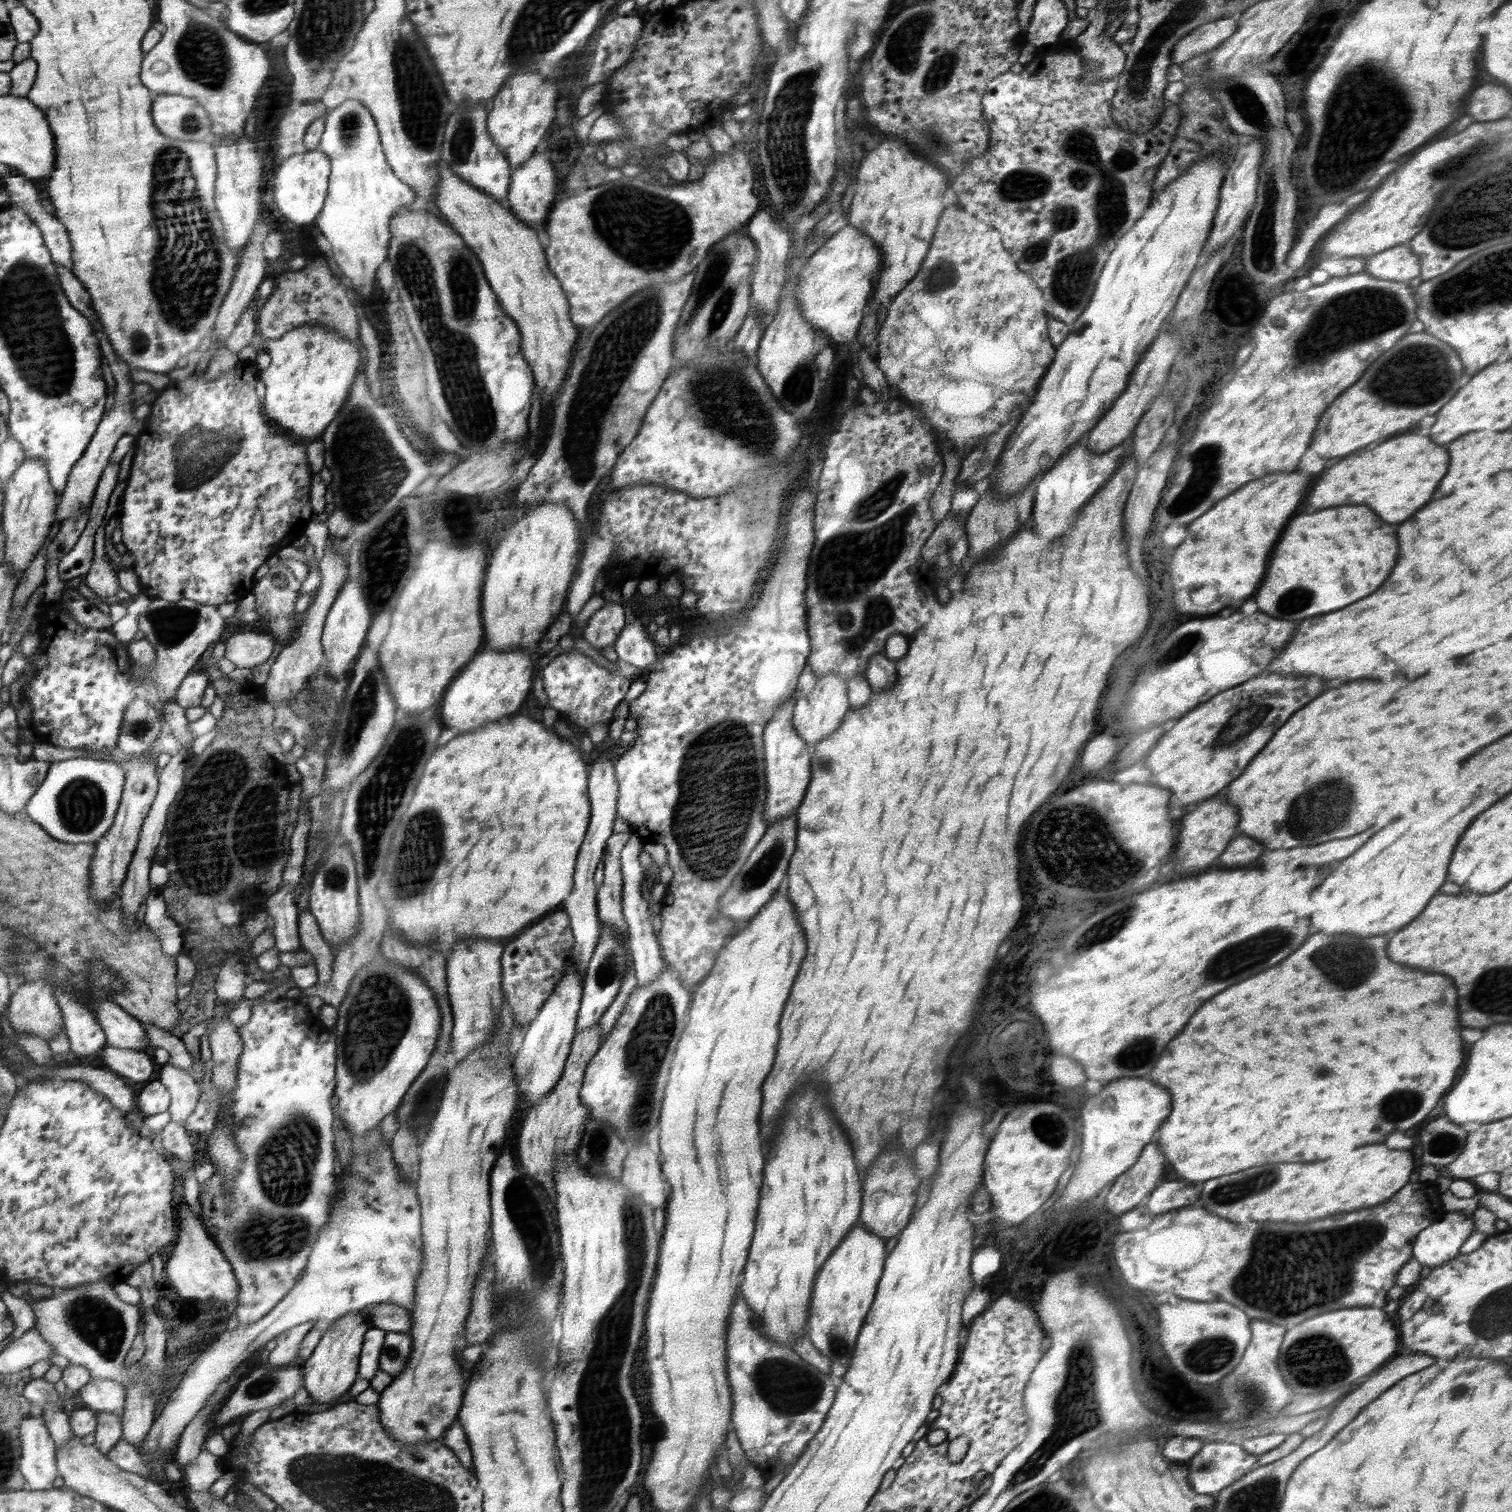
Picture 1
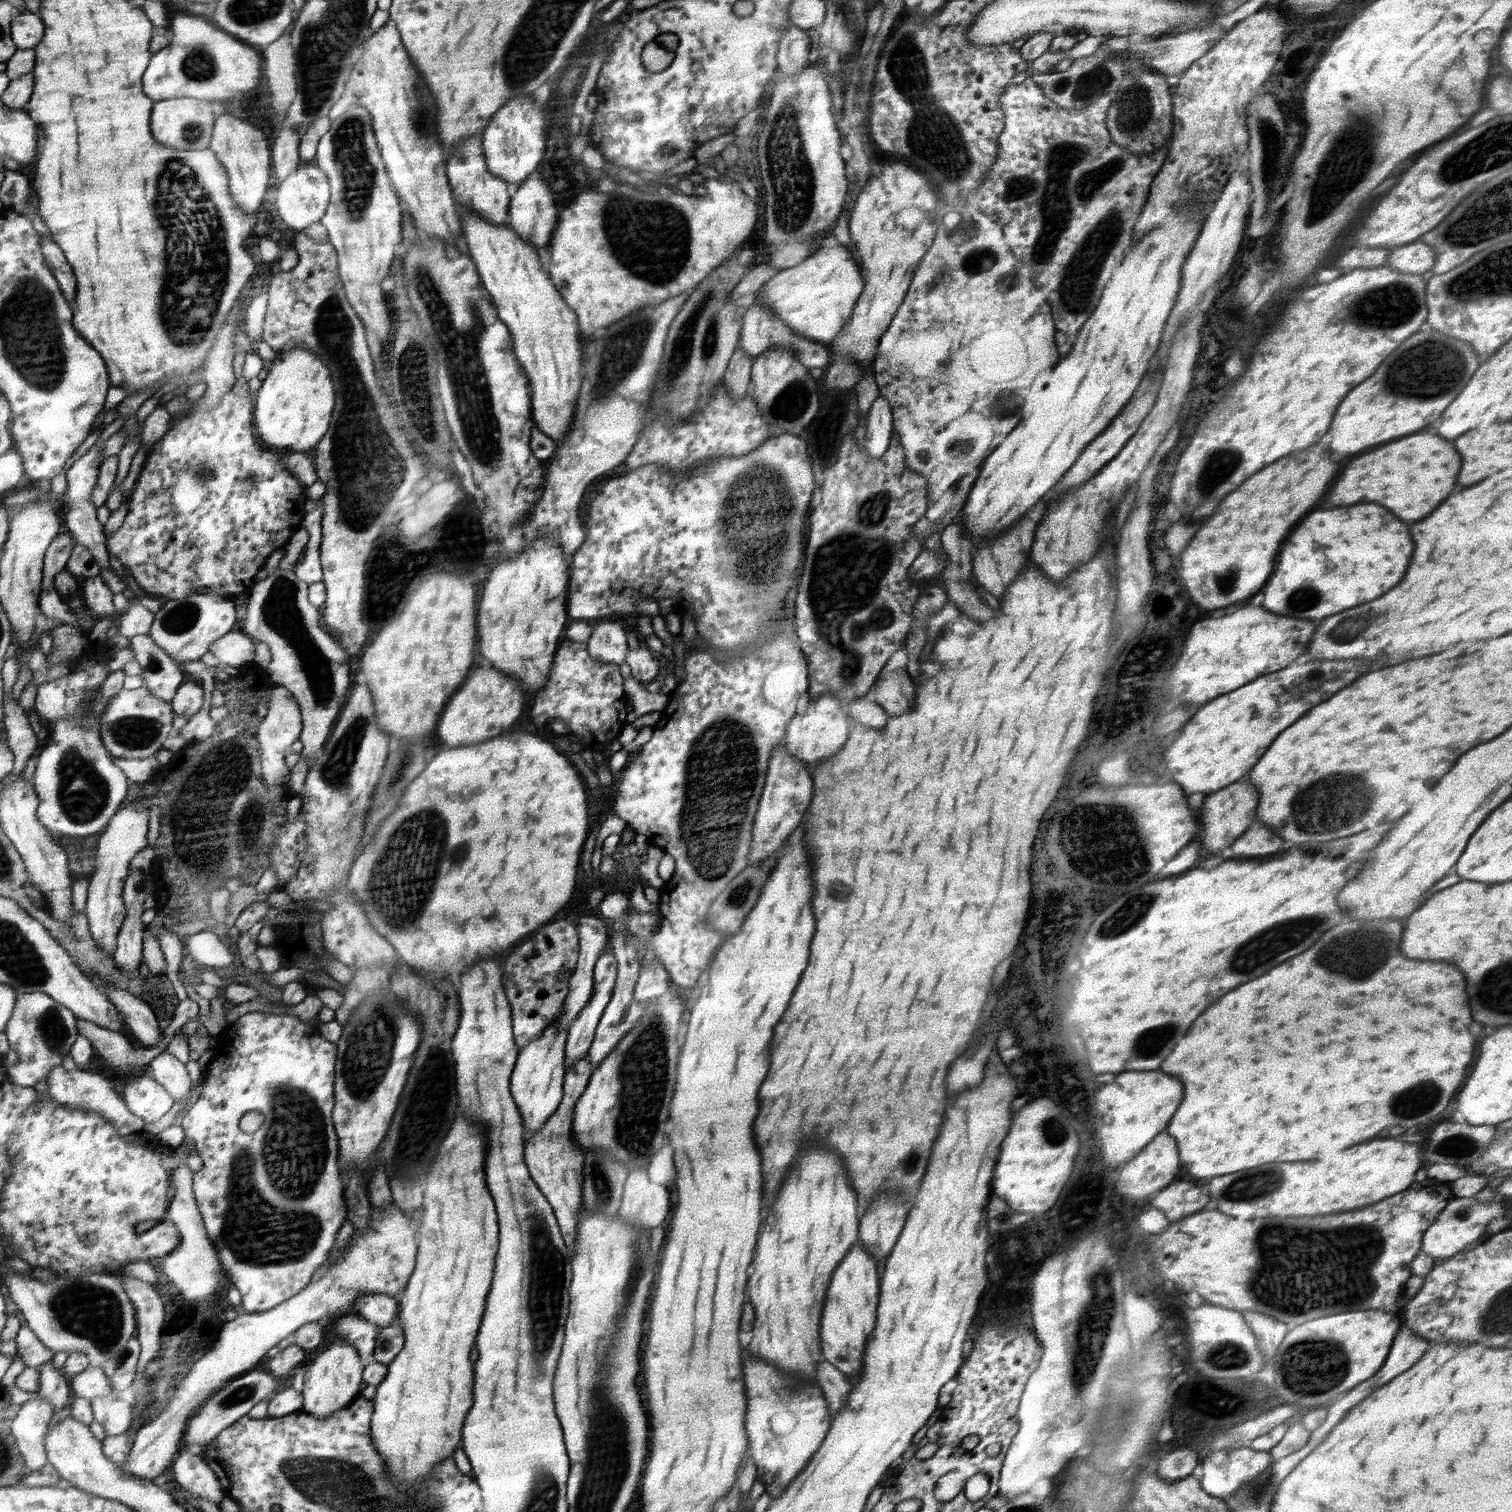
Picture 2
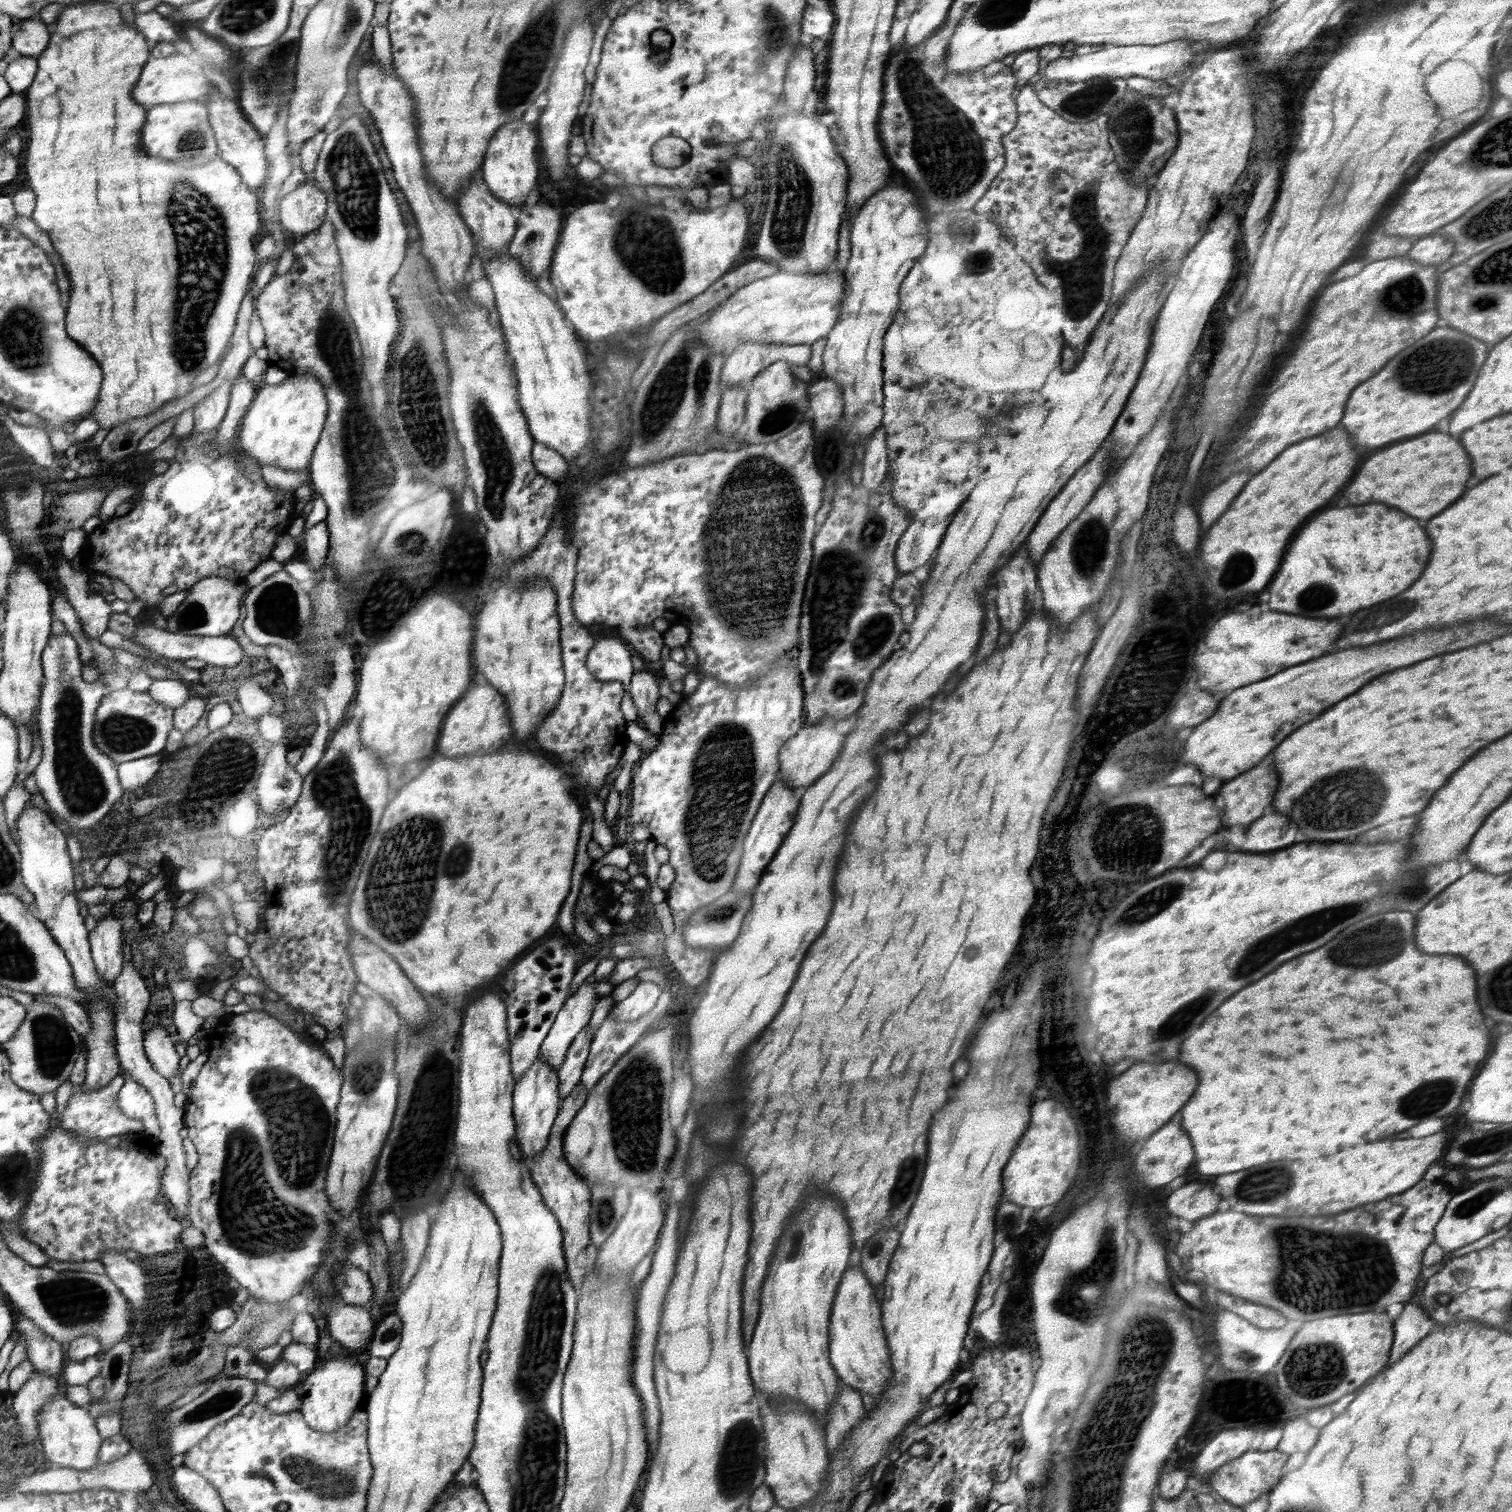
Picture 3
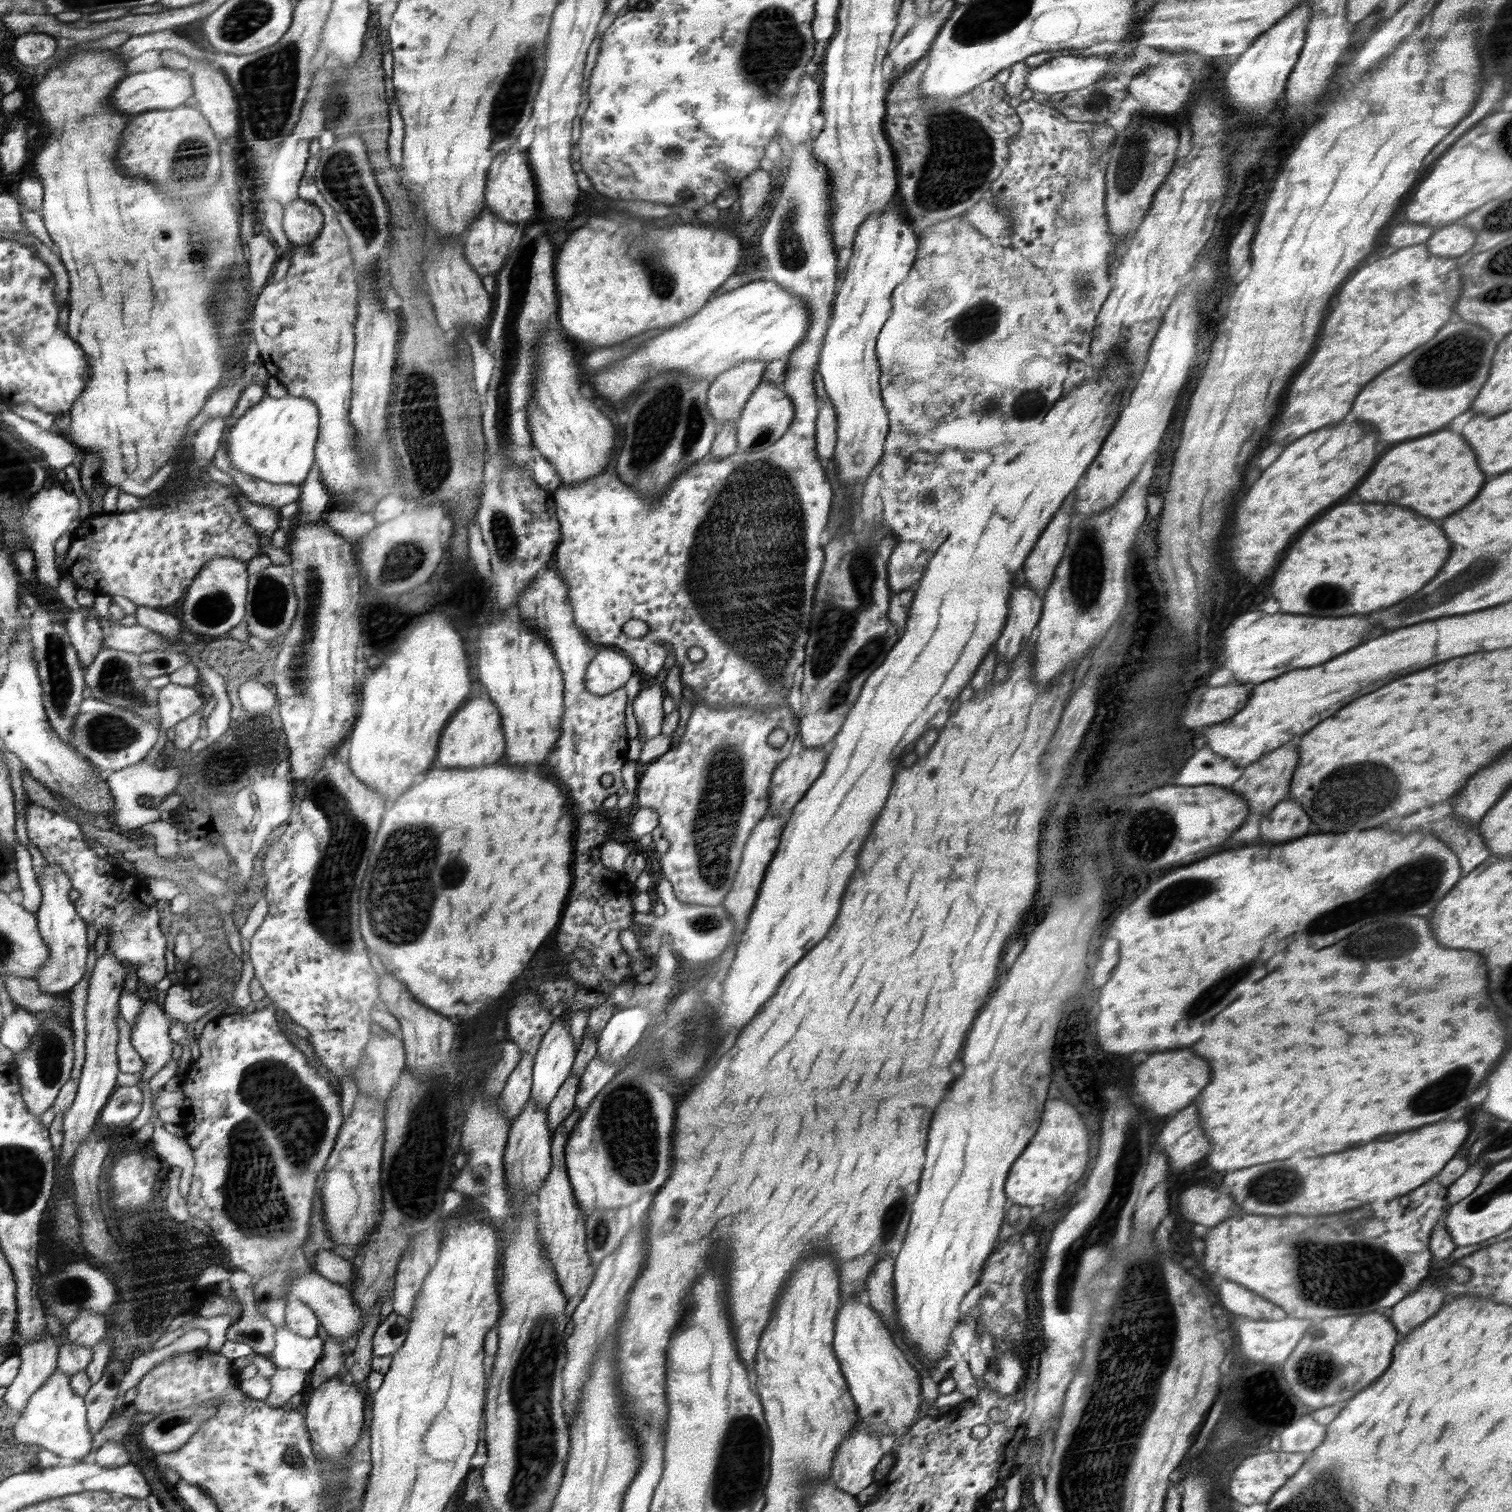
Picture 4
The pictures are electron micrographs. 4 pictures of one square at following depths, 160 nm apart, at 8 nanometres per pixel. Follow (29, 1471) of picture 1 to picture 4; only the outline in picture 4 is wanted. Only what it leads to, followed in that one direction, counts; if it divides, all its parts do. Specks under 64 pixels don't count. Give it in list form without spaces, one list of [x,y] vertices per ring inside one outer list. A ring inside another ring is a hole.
[[[46,1329],[39,1337],[28,1339],[19,1352],[20,1368],[15,1379],[6,1387],[2,1397],[7,1405],[16,1410],[26,1408],[27,1402],[56,1372],[56,1358],[59,1358],[58,1344],[52,1333]]]

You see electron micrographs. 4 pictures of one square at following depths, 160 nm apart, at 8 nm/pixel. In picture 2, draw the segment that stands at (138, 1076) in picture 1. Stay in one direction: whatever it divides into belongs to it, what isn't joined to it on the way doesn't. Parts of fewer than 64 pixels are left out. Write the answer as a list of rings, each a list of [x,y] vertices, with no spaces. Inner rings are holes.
[[[77,1017],[77,1033],[90,1039],[95,1050],[110,1062],[112,1066],[124,1071],[139,1070],[144,1065],[149,1065],[155,1056],[158,1056],[167,1048],[170,1040],[167,1038],[164,1042],[135,1048],[128,1038],[118,1032],[110,1032],[106,1028],[100,1028],[88,1020]]]

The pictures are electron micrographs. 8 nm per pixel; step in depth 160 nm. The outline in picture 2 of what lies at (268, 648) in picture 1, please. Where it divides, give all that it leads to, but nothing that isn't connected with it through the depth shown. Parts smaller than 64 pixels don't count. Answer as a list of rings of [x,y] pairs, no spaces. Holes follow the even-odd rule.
[[[242,630],[232,631],[214,642],[208,652],[218,658],[220,668],[223,669],[225,666],[240,668],[253,660],[254,646],[257,643],[258,641]]]

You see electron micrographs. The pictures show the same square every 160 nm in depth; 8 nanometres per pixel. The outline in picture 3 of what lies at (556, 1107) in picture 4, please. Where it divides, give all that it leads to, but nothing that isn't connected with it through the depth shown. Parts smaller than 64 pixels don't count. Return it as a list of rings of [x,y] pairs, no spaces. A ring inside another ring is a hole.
[[[588,1031],[580,1032],[573,1040],[563,1066],[557,1071],[559,1075],[559,1092],[562,1099],[566,1099],[582,1081],[583,1070],[586,1068],[588,1056],[590,1056],[592,1040],[594,1040],[594,1037]]]

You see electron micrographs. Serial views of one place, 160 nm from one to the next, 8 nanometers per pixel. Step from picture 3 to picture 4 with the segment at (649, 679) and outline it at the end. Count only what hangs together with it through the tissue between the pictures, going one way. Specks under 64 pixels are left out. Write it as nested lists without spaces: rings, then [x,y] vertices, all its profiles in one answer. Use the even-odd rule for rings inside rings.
[[[651,681],[648,688],[640,689],[633,701],[633,712],[638,724],[637,739],[628,743],[628,760],[638,762],[644,740],[656,738],[661,734],[661,726],[665,717],[662,701],[666,696],[666,689]]]

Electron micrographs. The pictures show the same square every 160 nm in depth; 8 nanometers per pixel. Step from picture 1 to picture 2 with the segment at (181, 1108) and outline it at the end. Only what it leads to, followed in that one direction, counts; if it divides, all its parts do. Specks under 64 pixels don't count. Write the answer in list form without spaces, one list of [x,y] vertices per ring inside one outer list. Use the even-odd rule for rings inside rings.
[[[167,1050],[162,1051],[150,1062],[150,1075],[161,1084],[174,1102],[183,1100],[190,1090],[190,1076],[186,1072],[186,1065]]]

